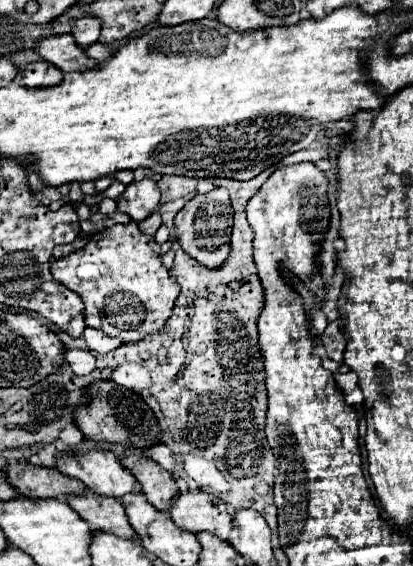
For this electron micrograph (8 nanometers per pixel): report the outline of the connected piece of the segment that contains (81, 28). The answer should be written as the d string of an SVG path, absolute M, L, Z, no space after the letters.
M83 16L83 18L79 18L79 20L75 22L71 34L75 36L77 44L83 48L83 46L89 46L89 44L97 42L97 38L99 38L99 30L101 30L99 20L89 18L89 16Z

